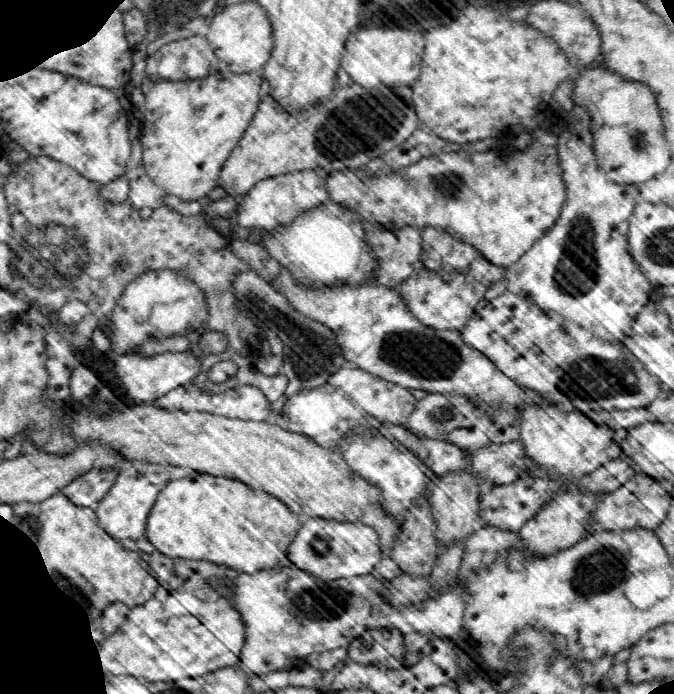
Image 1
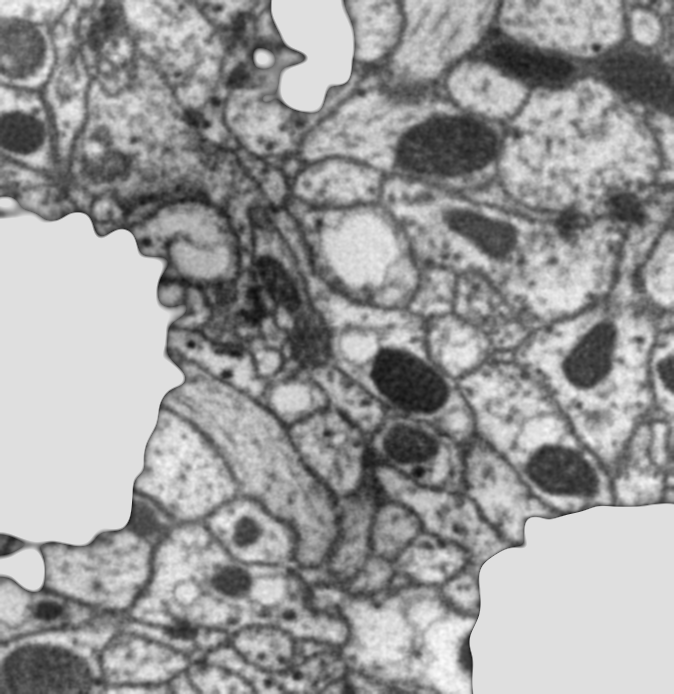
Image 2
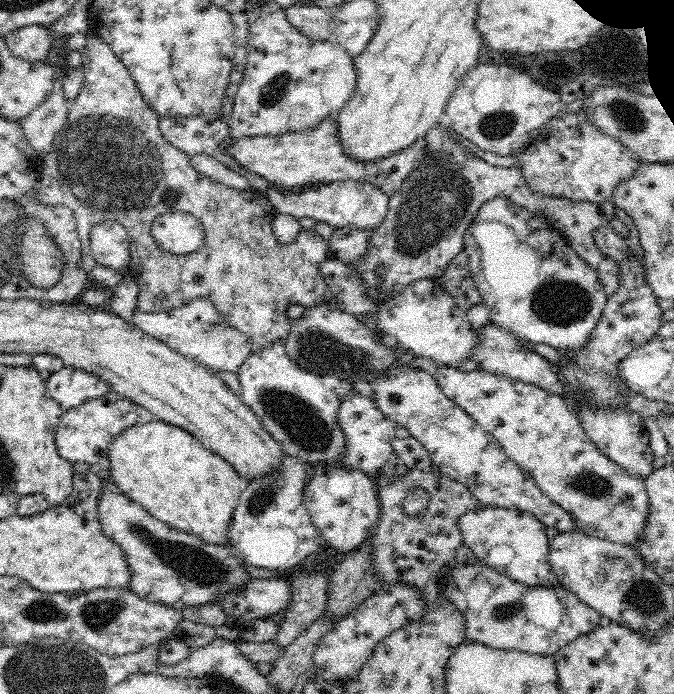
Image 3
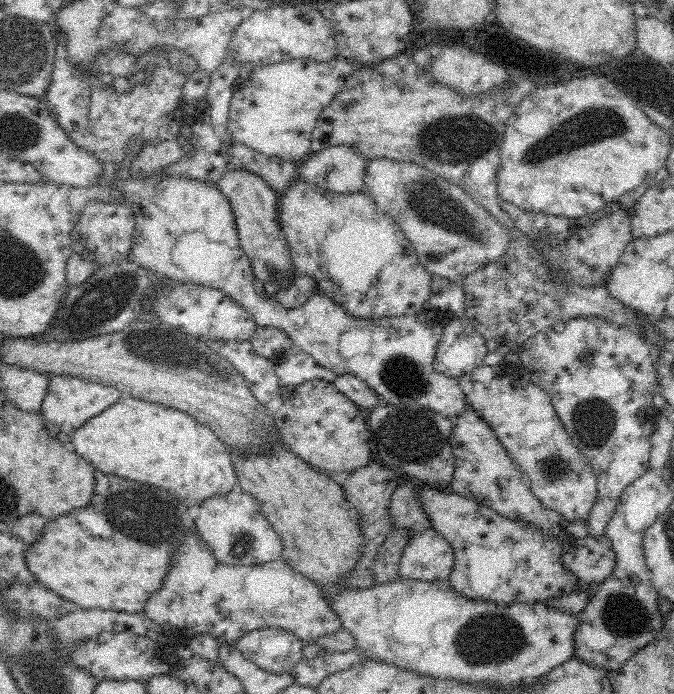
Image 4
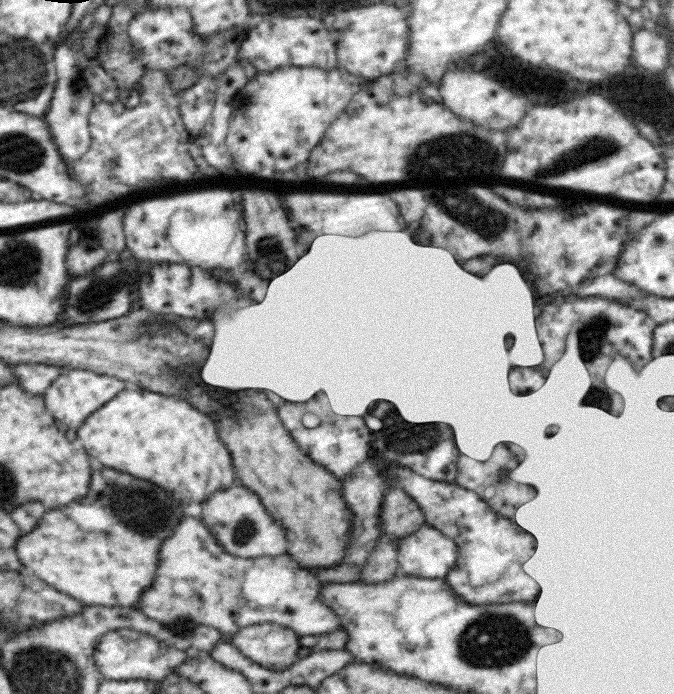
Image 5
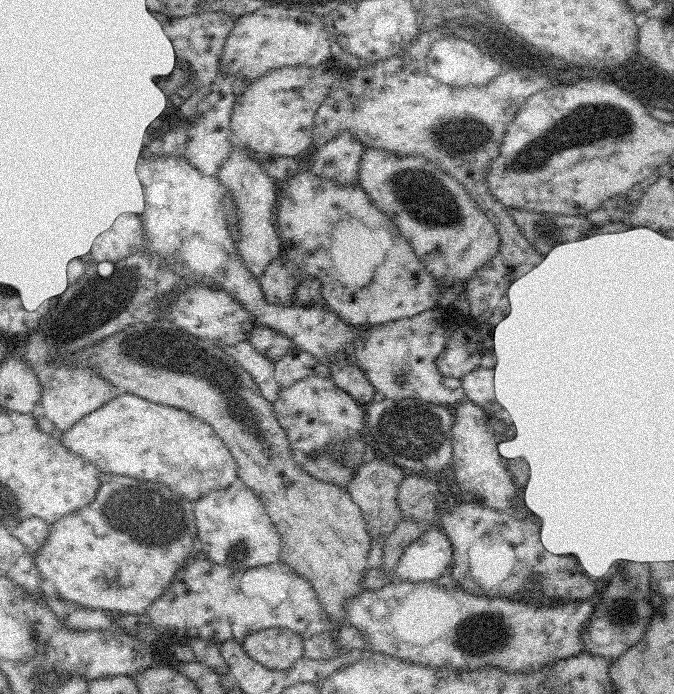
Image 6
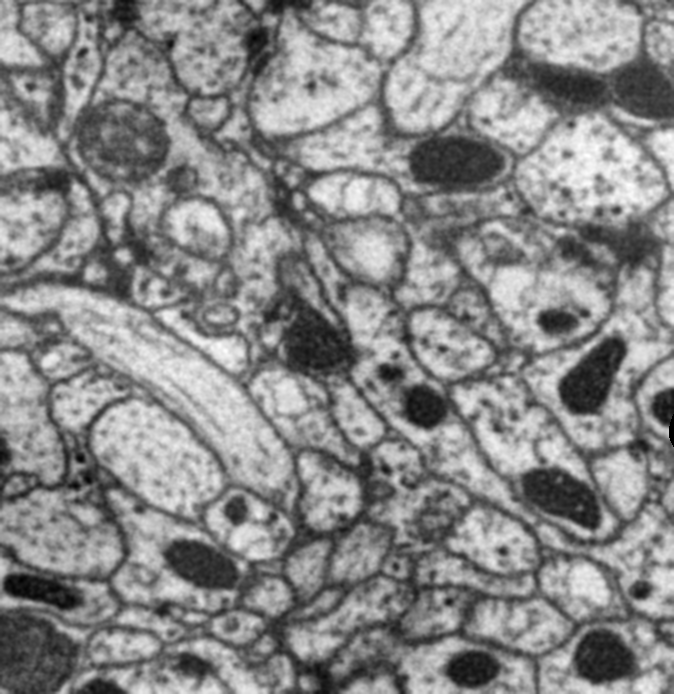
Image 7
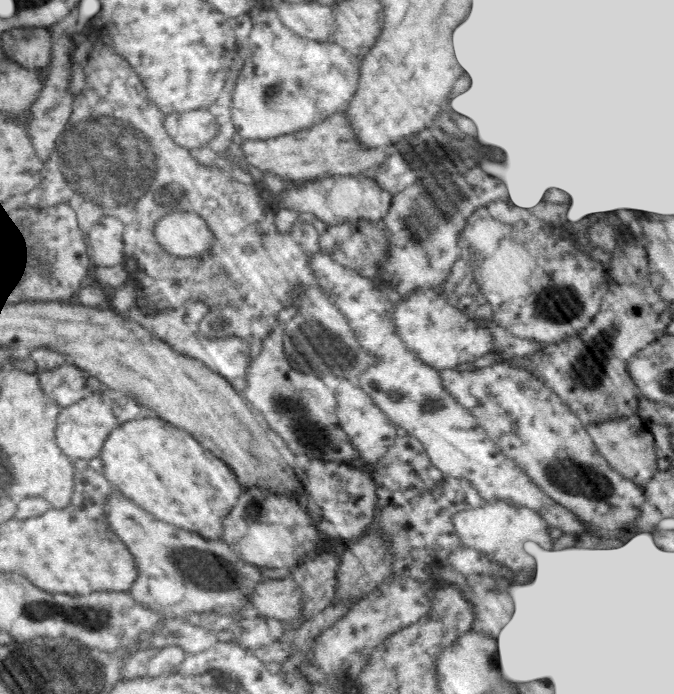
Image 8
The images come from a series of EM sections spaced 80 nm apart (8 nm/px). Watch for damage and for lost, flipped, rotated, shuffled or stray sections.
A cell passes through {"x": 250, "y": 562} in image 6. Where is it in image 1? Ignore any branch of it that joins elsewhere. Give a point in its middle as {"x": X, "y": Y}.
{"x": 328, "y": 549}

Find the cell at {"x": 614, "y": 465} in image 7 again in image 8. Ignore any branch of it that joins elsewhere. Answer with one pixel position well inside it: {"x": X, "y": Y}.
{"x": 626, "y": 442}

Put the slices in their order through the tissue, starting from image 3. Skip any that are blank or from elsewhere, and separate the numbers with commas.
3, 8, 7, 1, 2, 5, 4, 6

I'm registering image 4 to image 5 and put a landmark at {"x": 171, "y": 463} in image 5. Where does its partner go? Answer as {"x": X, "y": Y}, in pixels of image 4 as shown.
{"x": 172, "y": 473}

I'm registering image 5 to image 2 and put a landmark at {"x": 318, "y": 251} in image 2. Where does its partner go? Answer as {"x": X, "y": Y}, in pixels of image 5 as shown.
{"x": 317, "y": 230}

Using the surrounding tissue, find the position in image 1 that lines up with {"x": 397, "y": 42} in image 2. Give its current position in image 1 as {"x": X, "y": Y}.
{"x": 278, "y": 42}

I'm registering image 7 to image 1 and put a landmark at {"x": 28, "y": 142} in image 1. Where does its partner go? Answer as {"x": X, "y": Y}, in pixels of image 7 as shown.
{"x": 153, "y": 25}

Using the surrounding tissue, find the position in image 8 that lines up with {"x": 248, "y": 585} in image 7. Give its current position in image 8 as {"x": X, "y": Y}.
{"x": 268, "y": 591}

